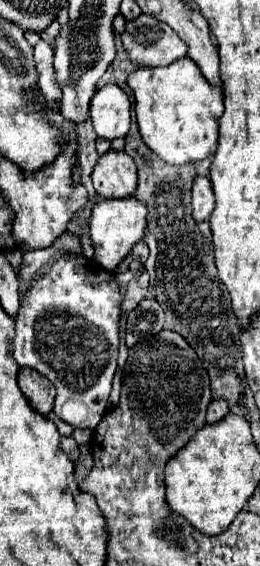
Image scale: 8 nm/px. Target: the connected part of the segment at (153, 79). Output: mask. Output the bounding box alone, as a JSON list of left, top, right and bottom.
[128,57,224,165]

